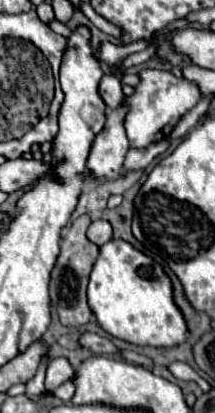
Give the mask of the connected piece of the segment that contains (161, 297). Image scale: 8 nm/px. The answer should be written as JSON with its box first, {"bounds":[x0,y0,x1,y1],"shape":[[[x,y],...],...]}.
{"bounds":[87,239,191,347],"shape":[[[111,239],[99,251],[87,287],[88,305],[99,325],[113,337],[139,347],[175,347],[191,337],[181,309],[173,301],[173,283],[163,267],[123,239]]]}

